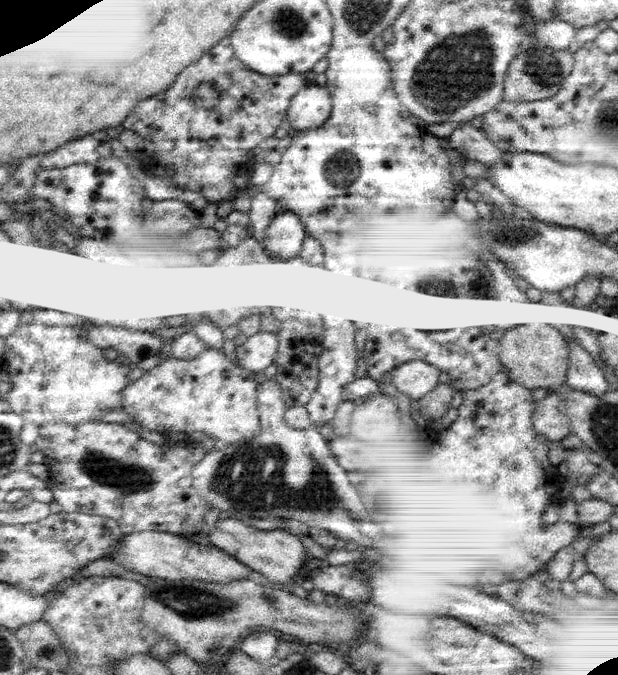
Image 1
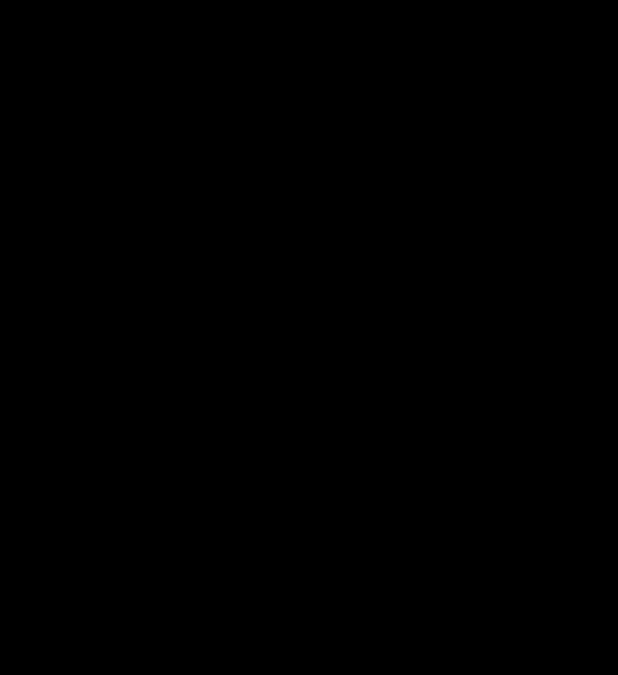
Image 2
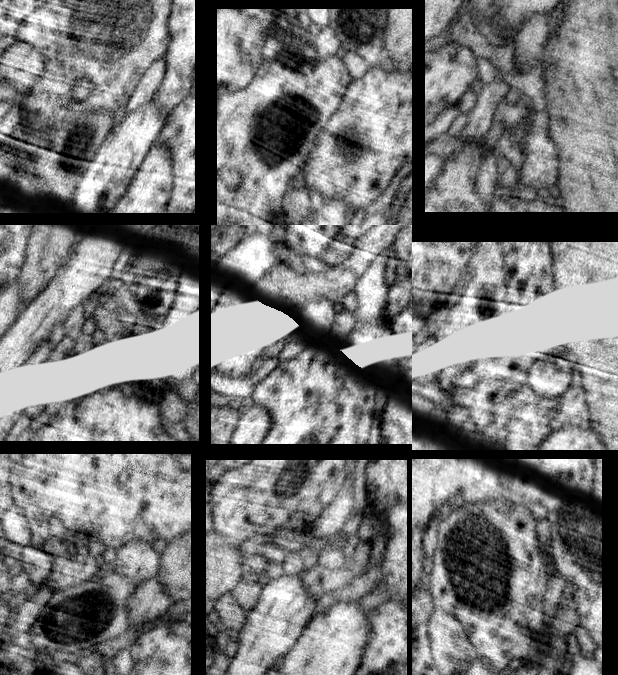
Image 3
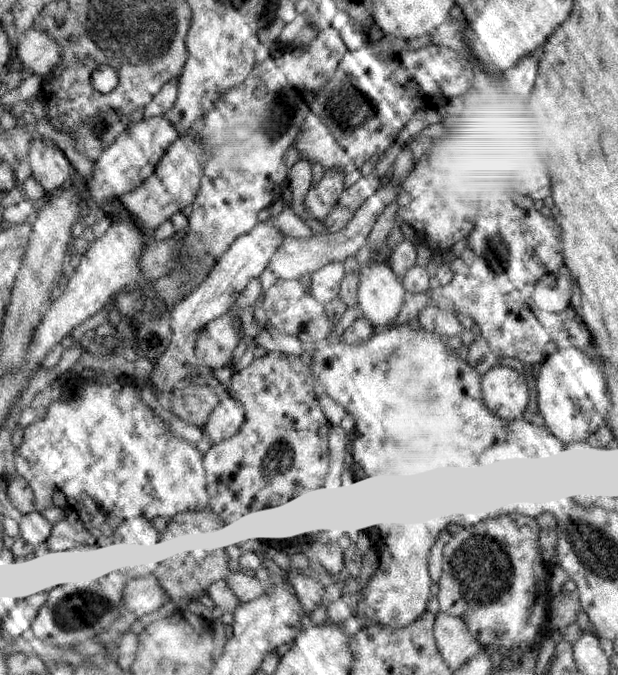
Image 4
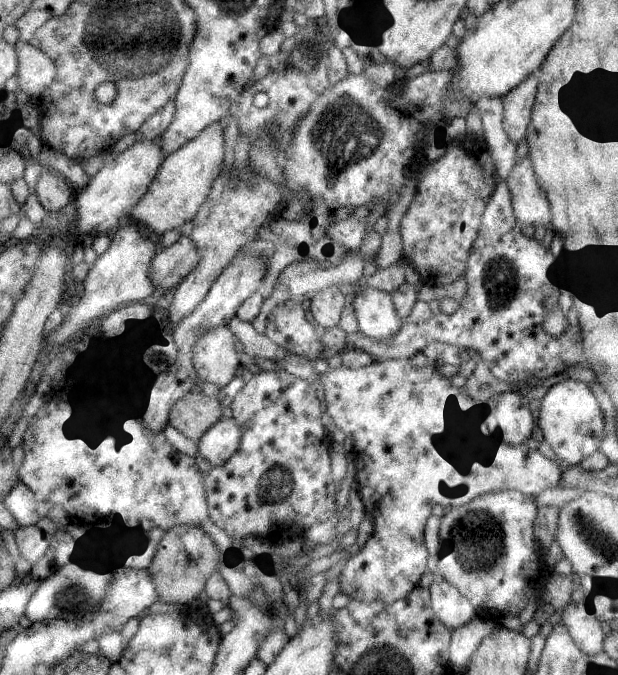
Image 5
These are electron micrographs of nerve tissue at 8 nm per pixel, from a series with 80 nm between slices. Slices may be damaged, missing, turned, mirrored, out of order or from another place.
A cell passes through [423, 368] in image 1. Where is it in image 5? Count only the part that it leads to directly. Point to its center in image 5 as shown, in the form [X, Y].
[224, 440]

